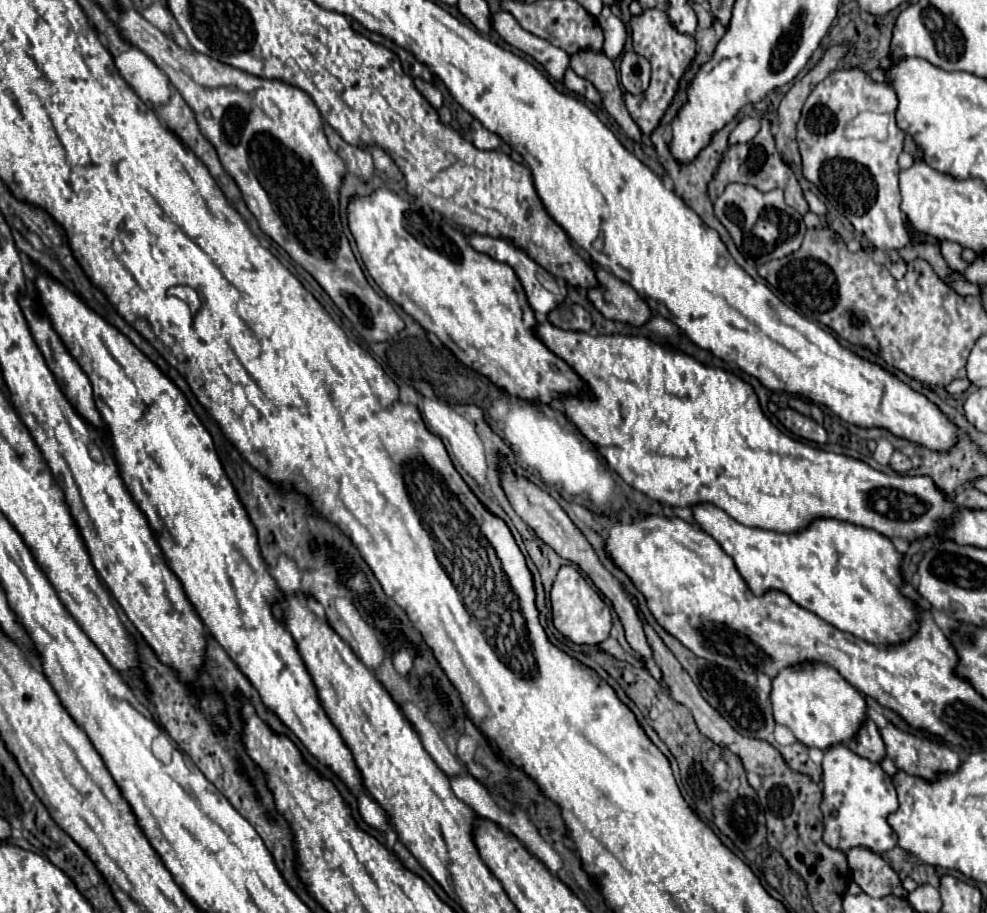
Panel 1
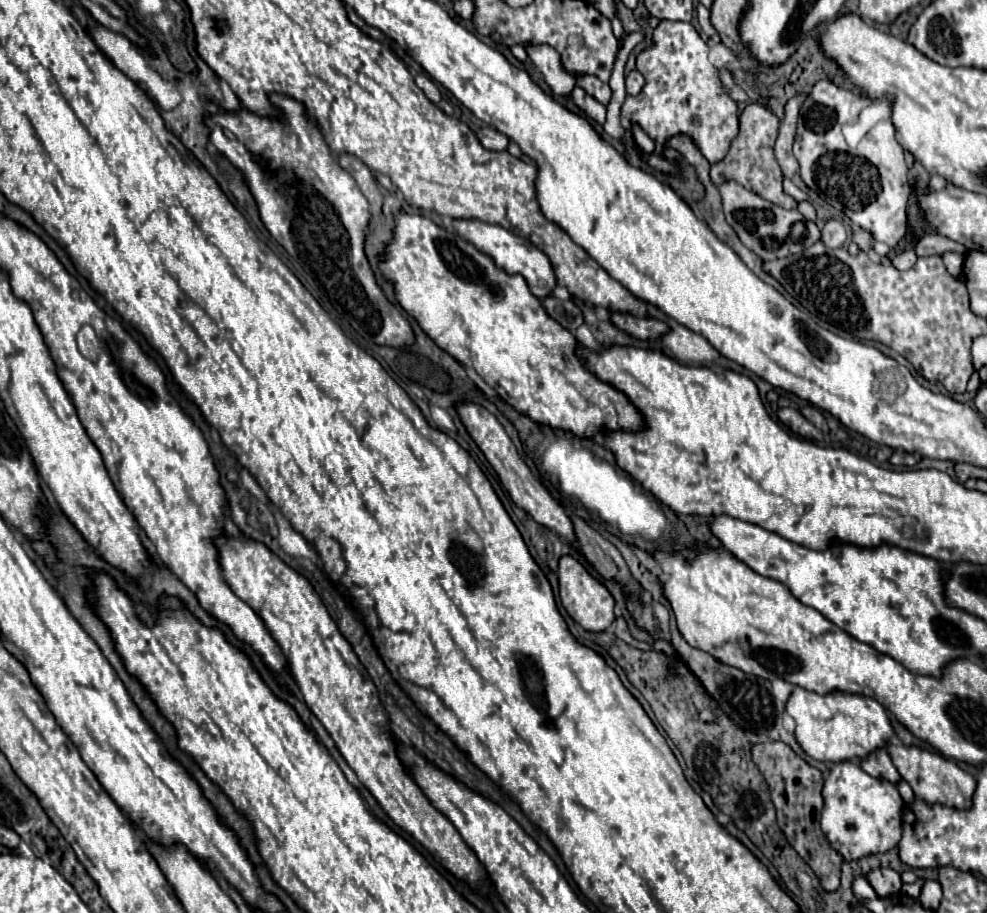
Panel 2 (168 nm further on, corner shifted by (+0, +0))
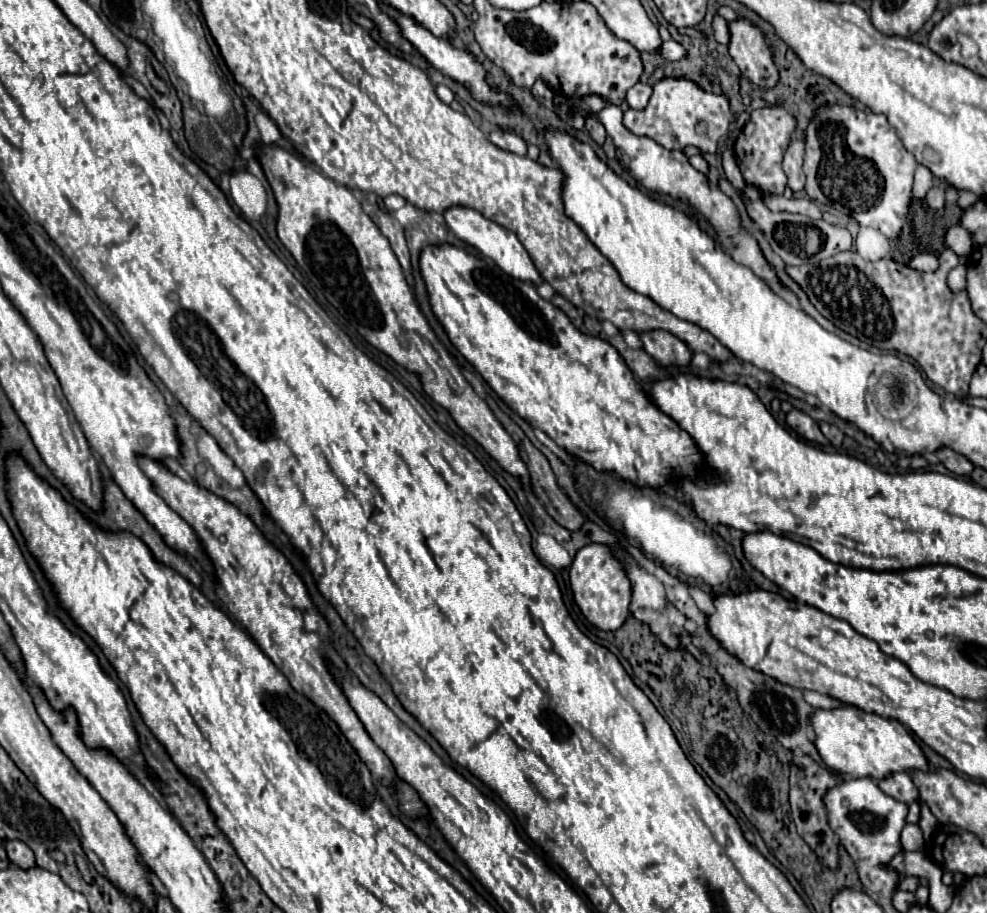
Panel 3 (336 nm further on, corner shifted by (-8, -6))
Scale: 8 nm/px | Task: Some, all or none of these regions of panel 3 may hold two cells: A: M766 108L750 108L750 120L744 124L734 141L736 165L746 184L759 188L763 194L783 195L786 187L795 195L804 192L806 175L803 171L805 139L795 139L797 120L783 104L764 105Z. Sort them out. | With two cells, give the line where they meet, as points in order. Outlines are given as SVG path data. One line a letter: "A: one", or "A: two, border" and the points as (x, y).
A: two, border (793, 137), (782, 155), (782, 168), (787, 186)

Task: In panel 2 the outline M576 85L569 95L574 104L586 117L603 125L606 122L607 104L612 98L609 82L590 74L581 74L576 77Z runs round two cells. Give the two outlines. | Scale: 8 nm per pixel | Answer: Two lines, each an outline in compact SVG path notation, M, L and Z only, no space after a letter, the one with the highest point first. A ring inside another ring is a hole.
M581 74L576 77L576 85L584 89L590 96L594 96L602 105L609 104L612 98L612 90L610 89L609 82L604 82L596 76Z
M575 86L569 96L586 117L596 121L598 125L603 125L606 122L607 105L602 105L594 96L587 94L580 86Z

